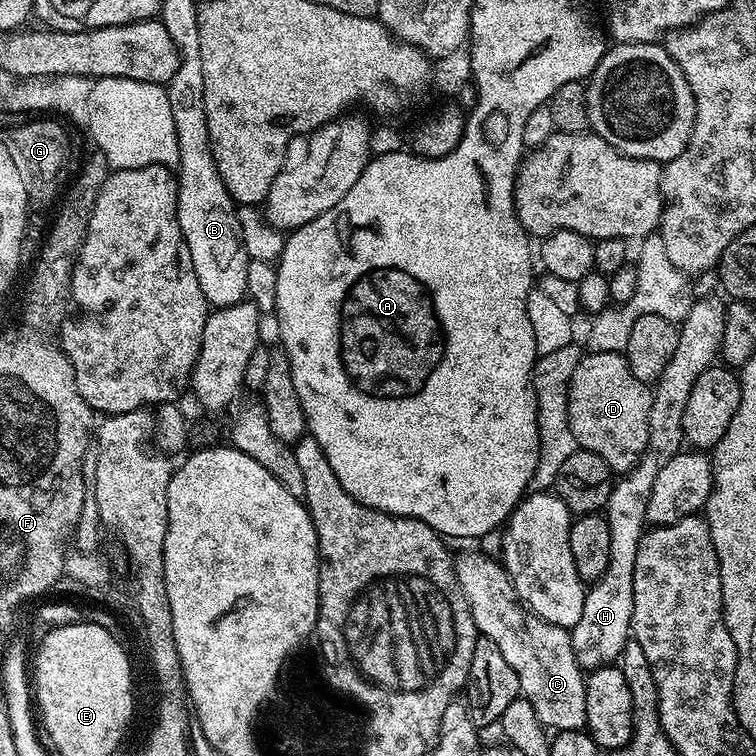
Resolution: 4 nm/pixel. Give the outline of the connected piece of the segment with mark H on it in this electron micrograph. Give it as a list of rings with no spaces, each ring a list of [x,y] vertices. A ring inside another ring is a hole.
[[[719,295],[693,299],[683,323],[679,325],[678,346],[666,370],[655,381],[648,423],[648,445],[639,462],[613,483],[606,505],[606,519],[610,526],[610,562],[606,574],[585,591],[582,618],[570,630],[576,661],[581,668],[591,670],[619,661],[632,630],[634,614],[634,562],[638,562],[638,546],[646,531],[646,506],[654,490],[658,470],[670,462],[685,443],[682,414],[690,390],[698,382],[698,374],[717,363],[722,346],[722,330],[726,326],[726,304]],[[620,480],[620,481],[619,481]]]

